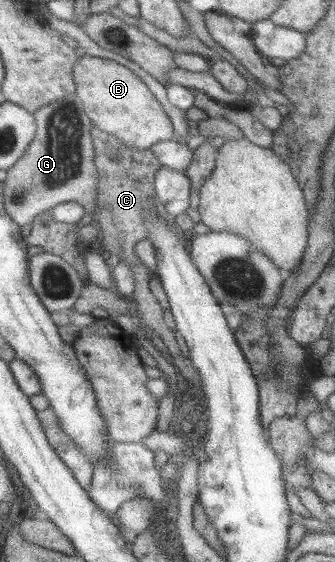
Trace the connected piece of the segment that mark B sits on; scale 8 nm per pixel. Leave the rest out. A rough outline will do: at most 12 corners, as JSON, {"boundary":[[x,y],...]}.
{"boundary":[[82,55],[76,93],[108,136],[175,139],[162,103],[116,60]]}

